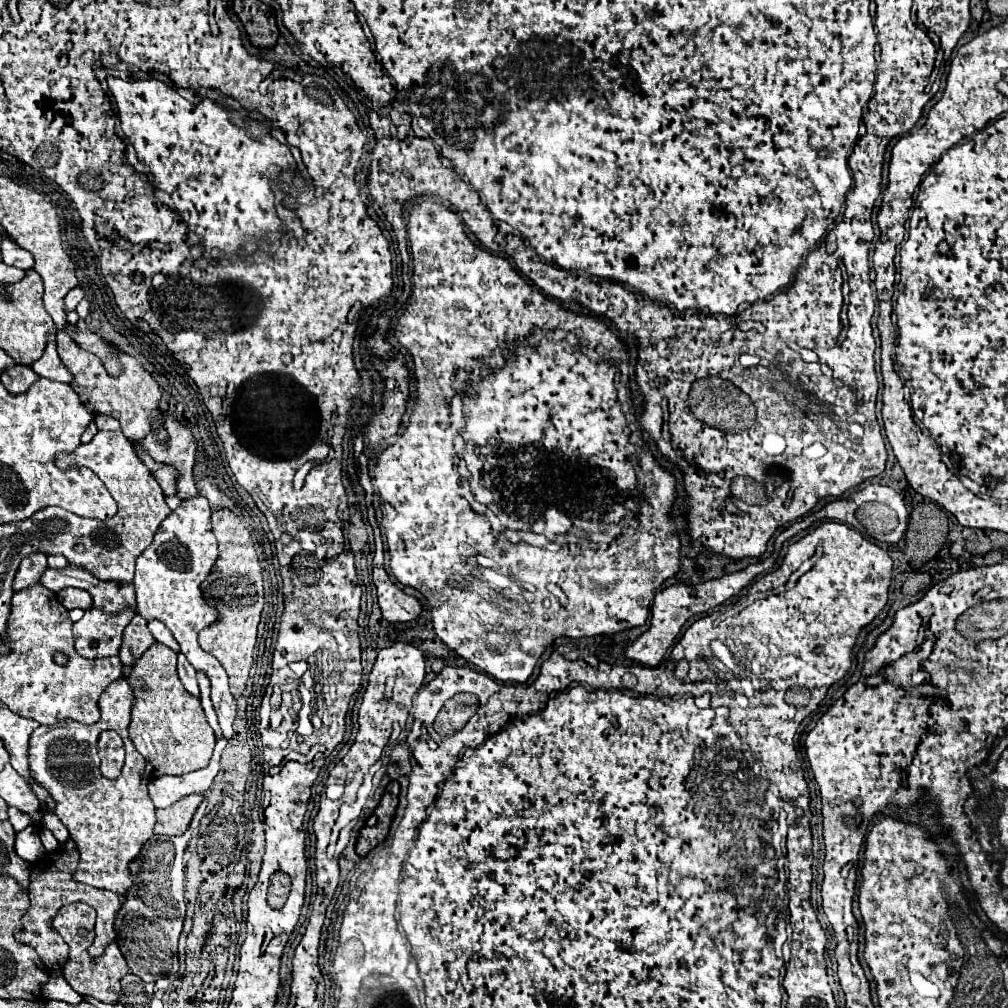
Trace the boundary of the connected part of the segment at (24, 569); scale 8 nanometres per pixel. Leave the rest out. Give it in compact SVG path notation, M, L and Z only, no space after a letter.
M29 554L27 558L23 558L19 570L17 570L17 576L15 576L15 582L13 582L13 588L15 590L23 590L27 586L33 586L39 582L41 574L45 572L47 568L47 556L45 554Z

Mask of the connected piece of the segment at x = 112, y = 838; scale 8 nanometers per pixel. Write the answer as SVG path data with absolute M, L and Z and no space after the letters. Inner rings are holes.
M125 678L115 680L99 698L101 720L97 724L87 726L67 720L55 726L39 726L29 738L27 752L31 778L35 778L35 782L39 782L39 786L51 794L55 814L67 826L69 836L81 854L79 866L73 874L75 882L115 892L123 896L123 900L133 886L129 864L139 856L143 844L155 834L155 806L147 792L151 776L145 772L145 758L135 750L127 734L127 726L131 722L131 704L131 686ZM103 730L117 730L125 742L125 766L117 780L109 780L99 772L97 740ZM63 740L75 744L63 744Z

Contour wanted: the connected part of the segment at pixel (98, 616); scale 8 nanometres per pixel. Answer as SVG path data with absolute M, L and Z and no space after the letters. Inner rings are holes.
M95 608L85 610L85 616L72 628L76 652L87 659L118 656L123 630L131 618L131 610L117 616Z

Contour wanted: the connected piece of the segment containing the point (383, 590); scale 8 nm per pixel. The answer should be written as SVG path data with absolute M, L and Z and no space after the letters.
M383 564L373 566L373 582L377 586L377 596L379 596L379 606L381 614L387 622L409 622L415 620L421 612L421 604L417 598L405 594L399 590L387 576Z

